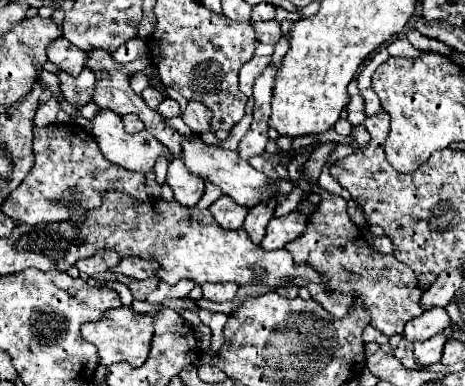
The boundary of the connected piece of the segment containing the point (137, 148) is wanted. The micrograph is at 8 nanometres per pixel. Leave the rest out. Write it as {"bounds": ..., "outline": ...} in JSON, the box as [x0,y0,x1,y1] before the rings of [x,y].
{"bounds":[91,110,173,174],"outline":[[[101,110],[101,114],[97,114],[91,120],[91,126],[93,126],[93,136],[95,136],[101,152],[107,156],[107,160],[111,160],[113,164],[117,164],[125,170],[147,174],[155,168],[155,164],[161,156],[167,156],[169,160],[173,160],[173,152],[165,144],[161,144],[155,136],[151,136],[147,130],[143,130],[139,134],[127,134],[121,118],[111,110]]]}

